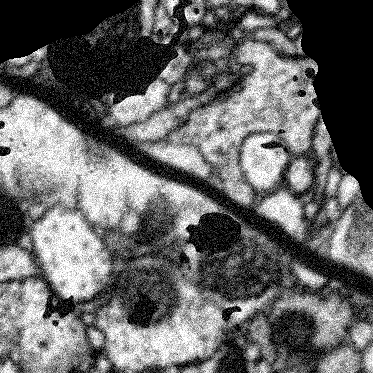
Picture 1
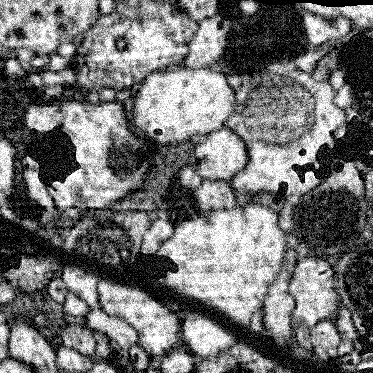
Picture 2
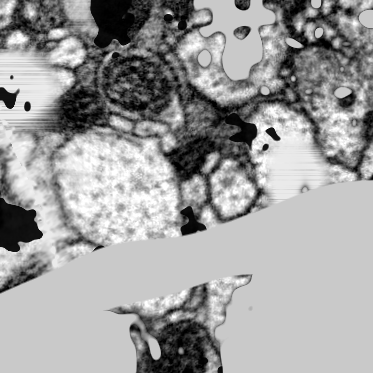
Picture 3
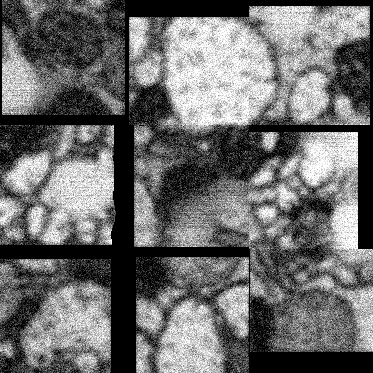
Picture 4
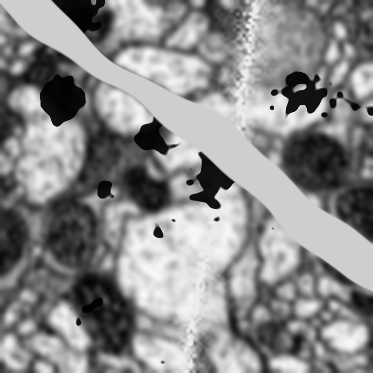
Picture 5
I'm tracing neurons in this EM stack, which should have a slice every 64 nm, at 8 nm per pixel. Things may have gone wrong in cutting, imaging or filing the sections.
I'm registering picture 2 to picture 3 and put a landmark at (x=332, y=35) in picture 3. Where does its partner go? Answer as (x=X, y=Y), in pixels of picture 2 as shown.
(x=61, y=57)

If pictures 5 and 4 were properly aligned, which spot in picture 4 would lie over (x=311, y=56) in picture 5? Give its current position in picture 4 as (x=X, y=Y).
(x=329, y=304)

